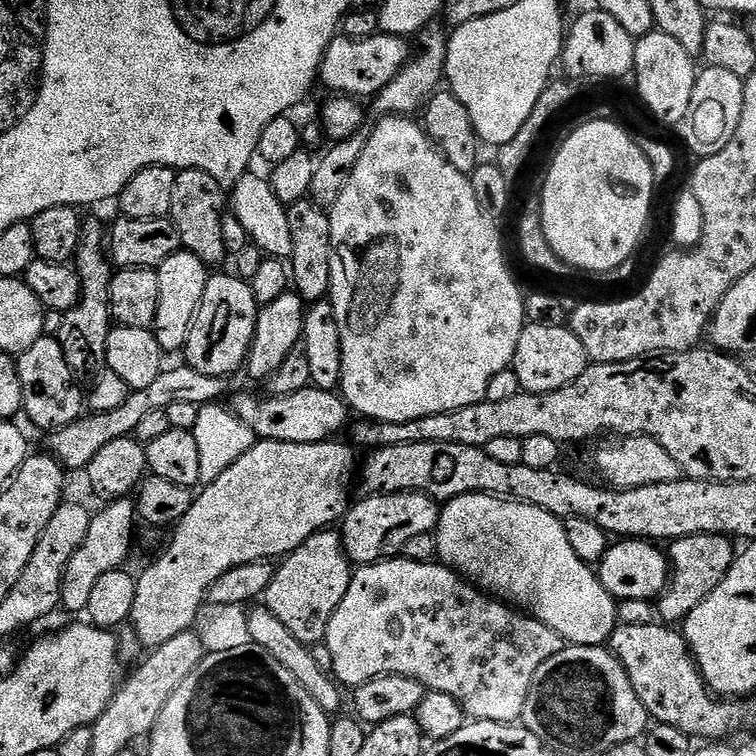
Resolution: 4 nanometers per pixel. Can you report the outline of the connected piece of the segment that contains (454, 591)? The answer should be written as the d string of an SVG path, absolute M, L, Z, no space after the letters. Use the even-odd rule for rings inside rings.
M403 558L382 560L378 564L366 564L353 571L352 581L346 590L346 598L342 598L338 610L334 610L334 618L330 618L326 637L326 649L328 648L328 656L332 659L331 675L341 685L349 684L349 689L355 690L360 685L370 682L375 676L405 676L411 680L417 680L429 692L450 694L450 698L454 698L454 702L458 702L458 706L462 706L465 717L472 720L502 722L503 724L515 724L523 717L526 694L530 694L530 682L534 682L534 674L538 674L538 666L542 666L542 662L550 662L550 658L554 658L554 654L561 652L565 646L566 641L557 632L550 630L550 626L546 626L534 619L533 616L481 592L475 584L465 580L460 573L453 572L451 568L439 562L419 564Z

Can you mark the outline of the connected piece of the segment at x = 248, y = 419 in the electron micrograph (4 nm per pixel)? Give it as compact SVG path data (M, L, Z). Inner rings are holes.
M311 386L298 390L289 396L273 396L265 395L265 400L260 396L251 396L248 392L240 392L230 401L230 407L236 413L236 417L242 422L246 422L246 426L250 426L250 430L254 430L254 434L261 440L273 440L274 442L294 442L295 444L323 444L329 438L336 438L340 431L348 422L350 417L350 409L344 403L344 397L336 392L327 392L321 388L313 388Z

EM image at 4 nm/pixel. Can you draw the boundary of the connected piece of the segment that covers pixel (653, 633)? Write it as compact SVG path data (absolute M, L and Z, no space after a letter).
M660 622L646 626L617 623L607 647L622 662L634 694L642 698L642 706L656 724L674 726L693 738L701 736L704 742L723 741L747 722L747 703L715 695L702 678L683 635L672 628Z

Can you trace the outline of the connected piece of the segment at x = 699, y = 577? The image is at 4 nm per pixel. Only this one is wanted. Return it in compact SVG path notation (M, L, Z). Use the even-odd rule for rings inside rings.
M690 534L686 538L678 538L667 545L666 555L670 565L668 587L664 589L664 595L658 600L658 616L664 622L683 622L726 578L730 566L738 555L733 541L727 536L715 536L714 534Z

